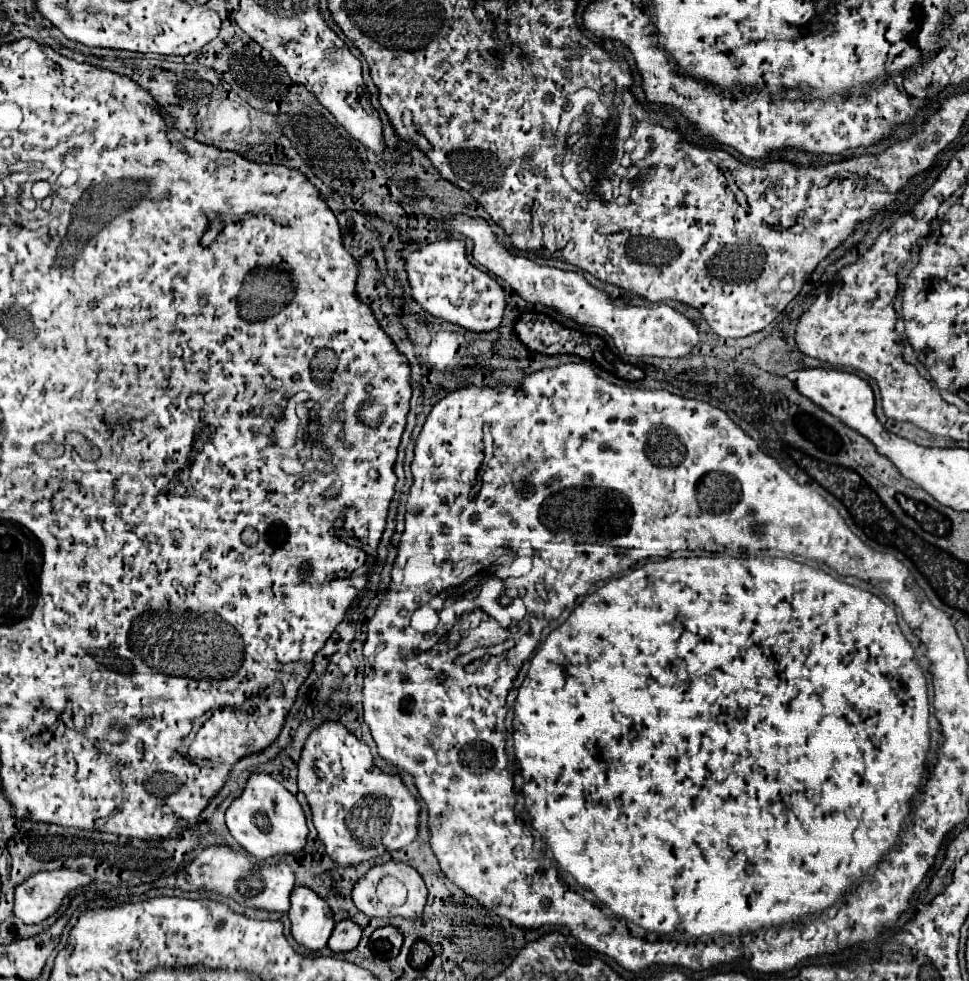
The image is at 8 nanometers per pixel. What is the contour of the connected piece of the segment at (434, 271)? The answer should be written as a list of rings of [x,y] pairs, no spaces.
[[[436,241],[414,251],[406,259],[406,273],[414,301],[434,317],[452,321],[462,329],[474,332],[488,332],[500,326],[506,308],[506,293],[492,275],[480,271],[468,261],[464,241]]]

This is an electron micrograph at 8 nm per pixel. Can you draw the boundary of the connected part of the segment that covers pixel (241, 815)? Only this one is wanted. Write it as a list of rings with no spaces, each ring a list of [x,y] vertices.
[[[266,773],[250,777],[242,795],[228,807],[226,825],[232,837],[260,861],[276,855],[296,855],[304,849],[308,837],[306,817],[298,799]]]

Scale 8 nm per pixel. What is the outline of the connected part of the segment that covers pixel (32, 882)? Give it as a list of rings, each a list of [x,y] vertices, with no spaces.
[[[68,869],[32,875],[16,887],[14,915],[28,925],[42,923],[60,909],[62,899],[70,891],[76,891],[90,881],[90,875]]]

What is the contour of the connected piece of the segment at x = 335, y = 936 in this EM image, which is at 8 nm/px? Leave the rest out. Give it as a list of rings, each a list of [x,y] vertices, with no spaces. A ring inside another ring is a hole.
[[[346,919],[342,923],[336,923],[336,927],[328,939],[328,949],[332,953],[348,953],[348,951],[354,951],[358,947],[360,939],[362,939],[360,925]]]

